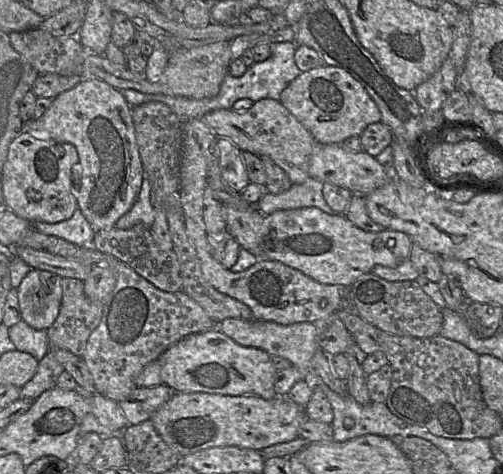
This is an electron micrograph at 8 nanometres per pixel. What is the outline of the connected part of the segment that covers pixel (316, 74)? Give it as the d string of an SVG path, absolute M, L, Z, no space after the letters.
M325 65L301 72L282 91L279 102L308 130L320 144L341 144L352 136L360 136L365 128L381 121L381 113L360 82L339 67Z

